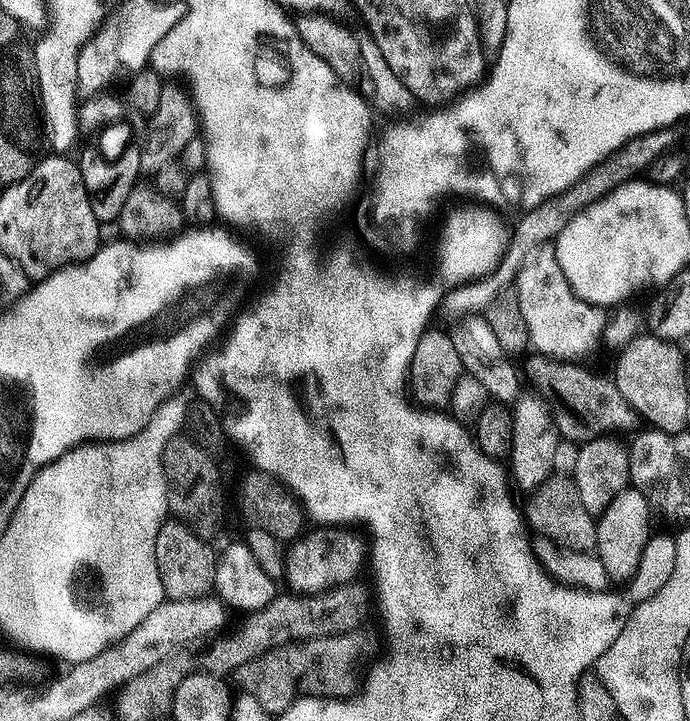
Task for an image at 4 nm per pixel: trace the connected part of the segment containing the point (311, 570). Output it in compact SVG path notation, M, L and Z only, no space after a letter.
M316 526L311 530L305 531L287 545L284 557L286 566L284 567L285 585L289 584L291 591L297 596L317 596L319 592L325 592L331 588L337 588L339 584L350 584L357 579L360 567L366 564L366 546L355 536L355 531L345 530L340 526Z

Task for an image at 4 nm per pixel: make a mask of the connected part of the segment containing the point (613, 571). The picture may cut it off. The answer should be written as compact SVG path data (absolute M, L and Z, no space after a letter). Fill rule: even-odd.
M634 486L623 488L606 506L606 510L600 513L596 520L596 546L594 555L600 559L606 570L609 581L628 582L638 570L645 552L650 548L650 536L648 540L648 527L652 524L653 509L643 491Z

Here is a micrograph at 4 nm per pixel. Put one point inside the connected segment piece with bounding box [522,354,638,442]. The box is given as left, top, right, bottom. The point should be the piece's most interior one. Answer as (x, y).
(588, 405)

